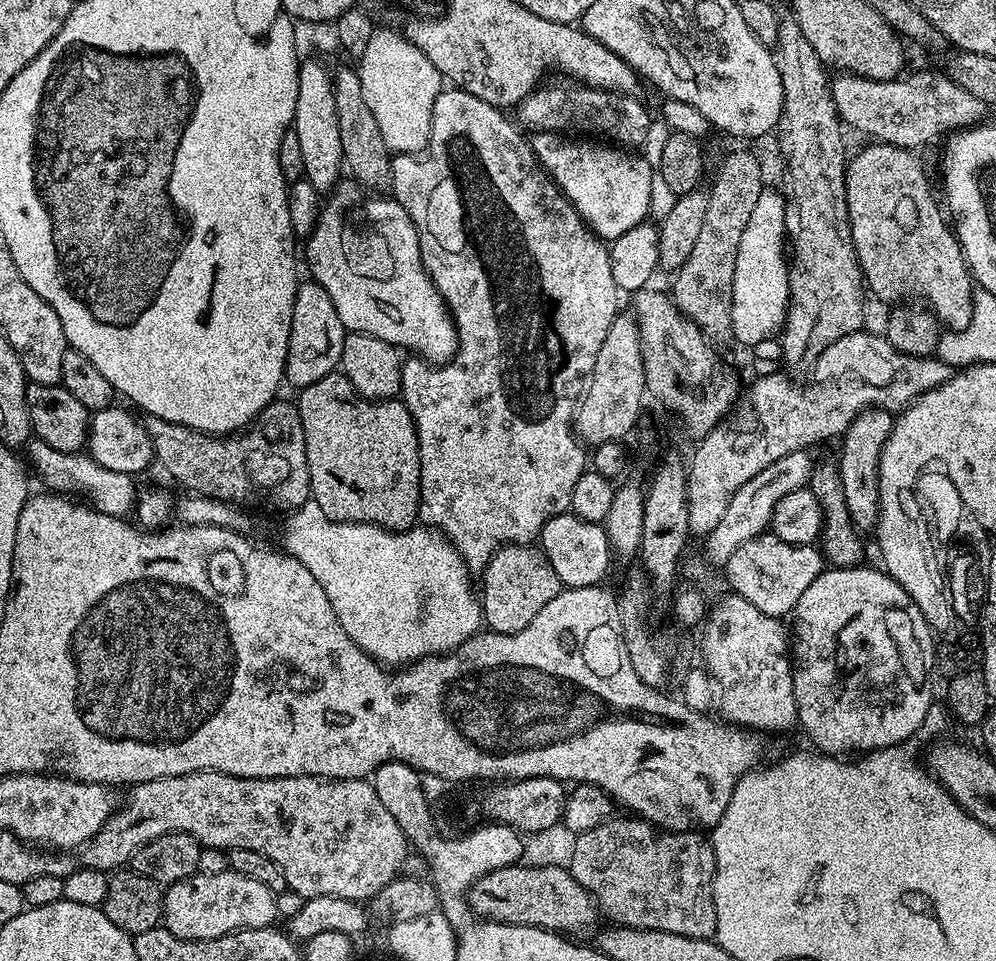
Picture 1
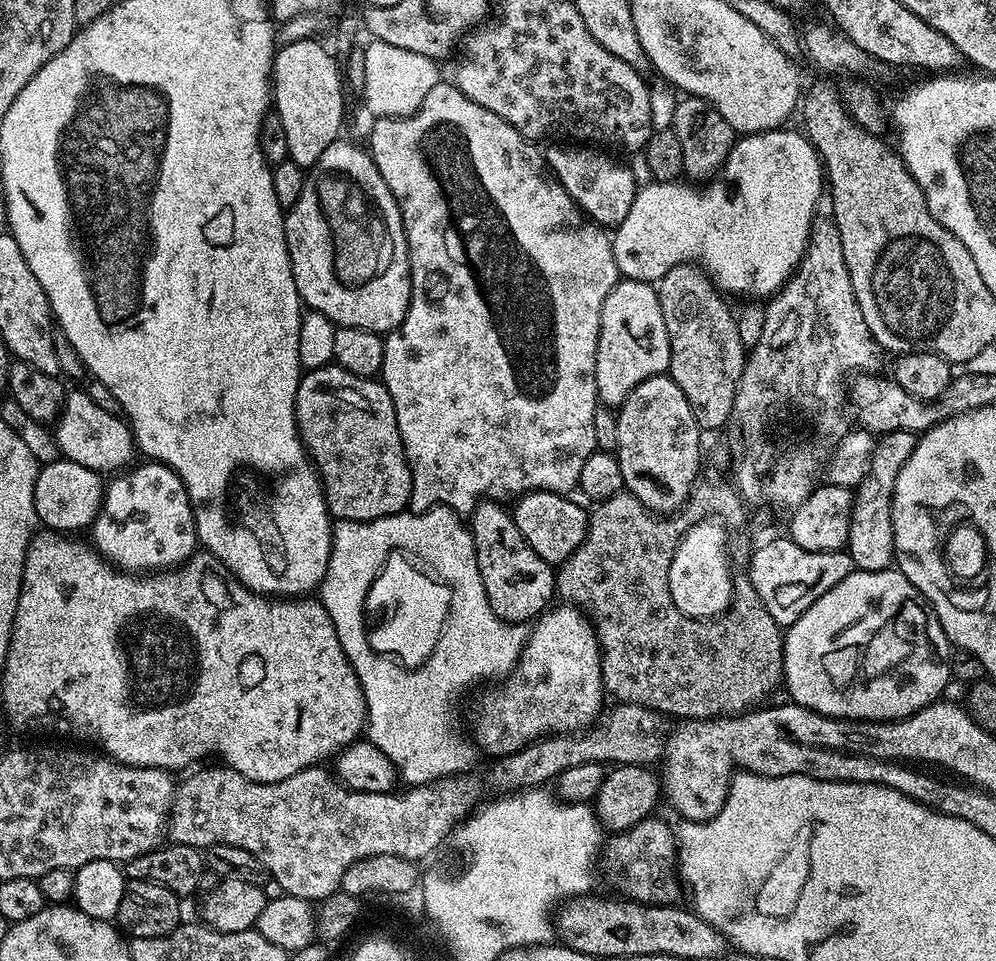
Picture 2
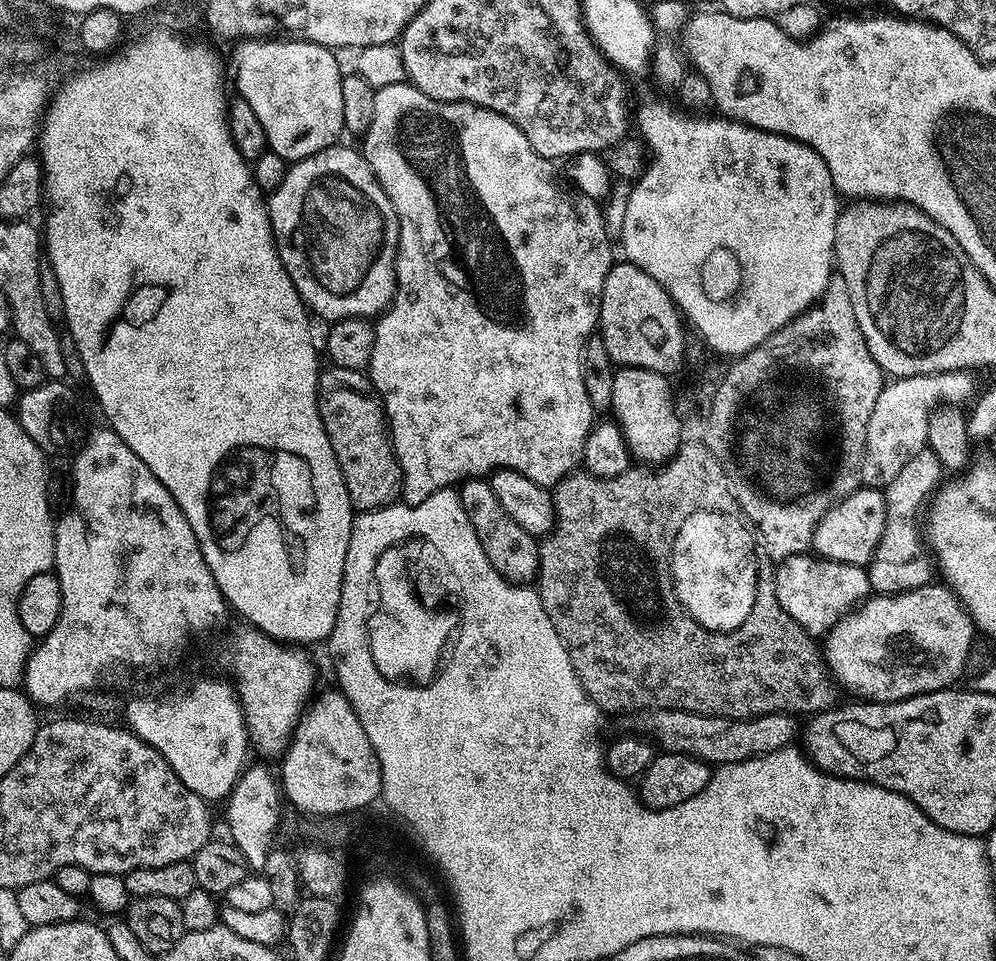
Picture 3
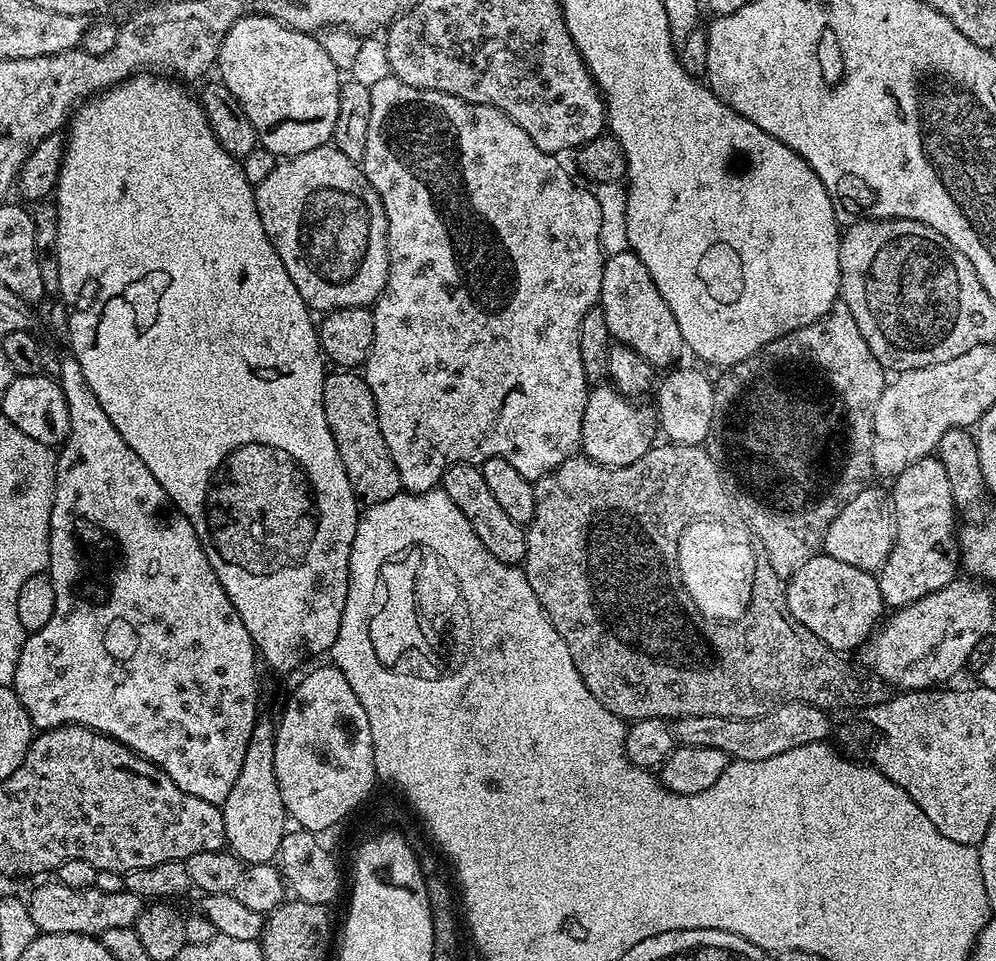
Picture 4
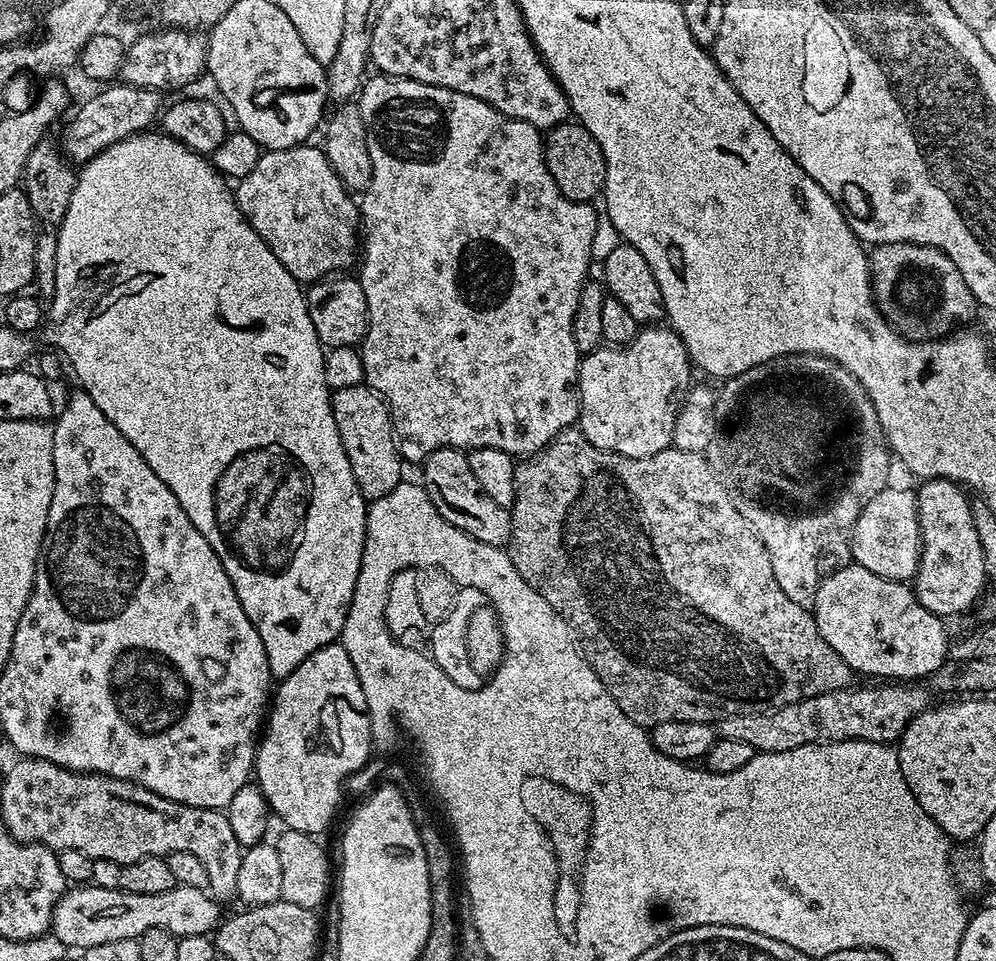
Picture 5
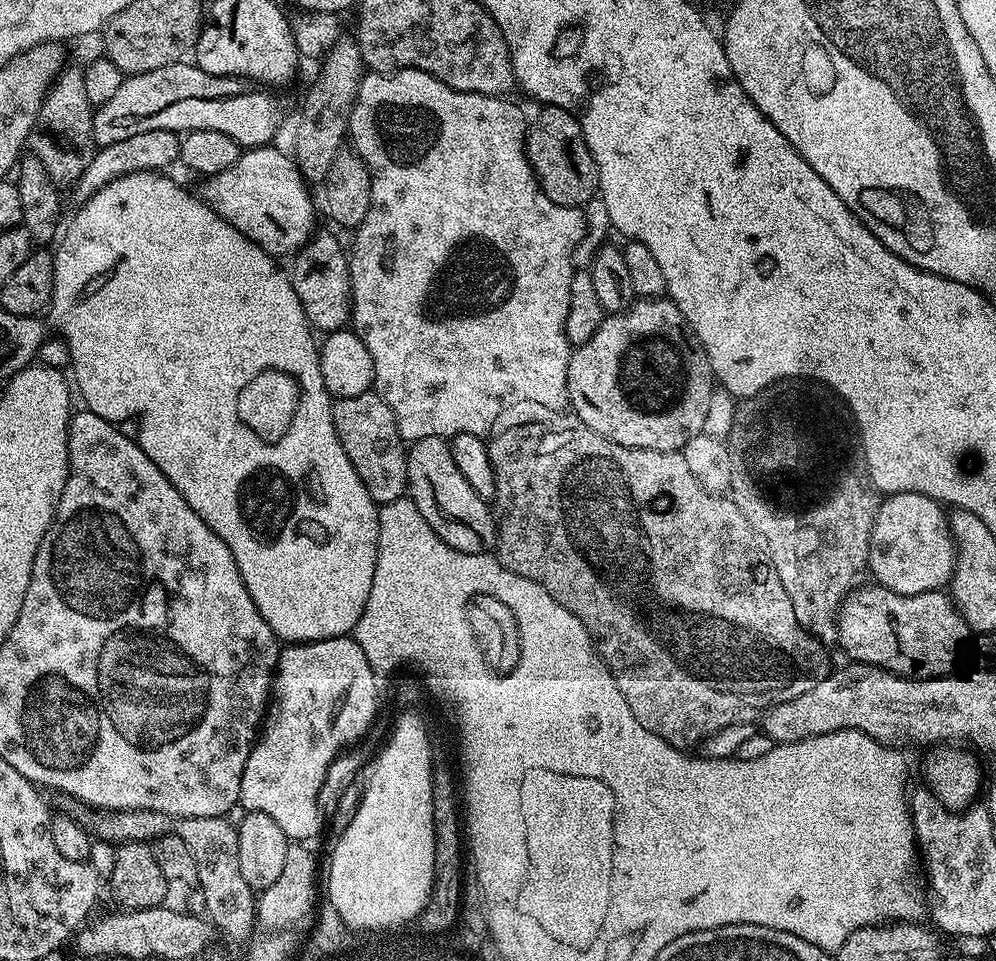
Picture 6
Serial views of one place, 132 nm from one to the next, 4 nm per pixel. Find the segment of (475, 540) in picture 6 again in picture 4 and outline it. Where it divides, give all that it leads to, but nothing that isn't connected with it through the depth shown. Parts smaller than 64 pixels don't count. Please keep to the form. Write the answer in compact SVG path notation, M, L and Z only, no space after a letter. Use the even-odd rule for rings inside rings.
M449 464L444 472L442 487L446 494L450 494L450 502L466 514L466 522L474 526L474 534L498 558L498 562L513 566L523 565L524 555L526 554L525 529L514 522L514 518L509 518L498 506L498 501L490 495L490 490L486 486L486 478L482 478L479 467L475 464Z

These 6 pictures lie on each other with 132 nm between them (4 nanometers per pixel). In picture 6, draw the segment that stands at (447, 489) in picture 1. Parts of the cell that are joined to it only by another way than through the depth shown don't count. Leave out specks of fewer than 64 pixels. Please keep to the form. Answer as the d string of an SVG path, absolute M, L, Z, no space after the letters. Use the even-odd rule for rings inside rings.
M402 68L393 70L387 74L369 71L360 81L360 89L356 95L352 113L348 118L348 136L350 137L351 147L357 156L364 159L368 173L372 176L372 197L370 198L370 210L366 214L366 218L360 223L359 228L355 229L354 236L356 236L356 241L353 242L352 248L350 244L350 259L348 261L348 269L350 270L350 278L352 279L352 315L350 317L350 324L358 338L365 343L373 359L374 391L380 396L383 396L384 400L390 406L390 410L394 410L394 418L400 431L400 438L405 442L425 440L431 436L439 436L441 438L451 438L458 434L484 436L493 431L494 425L496 424L494 422L499 418L500 411L503 413L505 410L508 410L512 404L522 402L523 400L526 402L538 402L541 406L557 410L563 409L565 405L568 404L568 360L572 357L574 348L573 345L568 343L564 331L566 330L566 314L570 310L570 278L574 271L572 251L575 250L576 243L584 236L584 216L580 208L558 206L554 202L550 202L550 198L546 198L546 194L536 181L536 175L528 161L528 155L524 153L525 131L526 116L524 120L523 110L512 101L512 98L487 96L486 94L474 94L473 92L459 92L450 86L446 86L438 78L434 78L430 74L426 74L417 68Z

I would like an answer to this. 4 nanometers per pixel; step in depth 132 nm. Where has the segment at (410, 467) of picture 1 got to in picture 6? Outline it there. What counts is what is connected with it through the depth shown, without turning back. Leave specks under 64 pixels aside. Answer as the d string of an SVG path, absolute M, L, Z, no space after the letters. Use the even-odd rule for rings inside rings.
M369 390L357 397L333 399L332 417L338 442L342 442L342 450L346 450L350 466L358 470L358 478L362 478L362 486L366 486L366 494L370 494L377 506L401 499L408 486L406 444L400 438L394 410L390 410L383 396Z

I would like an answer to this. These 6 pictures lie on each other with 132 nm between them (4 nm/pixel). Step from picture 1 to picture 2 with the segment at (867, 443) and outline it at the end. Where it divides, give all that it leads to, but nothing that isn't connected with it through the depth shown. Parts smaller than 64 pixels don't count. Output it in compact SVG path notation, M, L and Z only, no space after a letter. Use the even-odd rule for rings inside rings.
M886 432L876 440L876 449L872 452L868 473L854 490L852 498L852 517L846 551L853 565L861 572L877 572L891 568L898 551L892 525L892 495L898 470L910 458L917 437L910 432Z

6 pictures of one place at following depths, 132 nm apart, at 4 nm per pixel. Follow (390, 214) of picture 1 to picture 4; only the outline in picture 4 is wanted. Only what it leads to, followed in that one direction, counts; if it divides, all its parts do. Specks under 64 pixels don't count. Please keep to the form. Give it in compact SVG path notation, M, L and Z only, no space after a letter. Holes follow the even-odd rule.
M335 146L306 150L306 154L281 159L276 168L270 170L267 178L255 185L254 191L258 218L262 218L262 230L266 230L278 258L282 258L282 266L286 266L286 274L290 274L290 282L294 282L294 286L298 286L298 294L302 294L309 309L315 310L317 313L320 311L320 314L327 314L335 308L349 308L350 306L367 308L375 305L376 299L380 297L386 286L388 277L388 223L386 222L386 210L382 210L382 202L378 198L378 194L370 186L370 182L364 176L363 167L357 161L346 158L346 154L342 154L342 150L338 150Z

